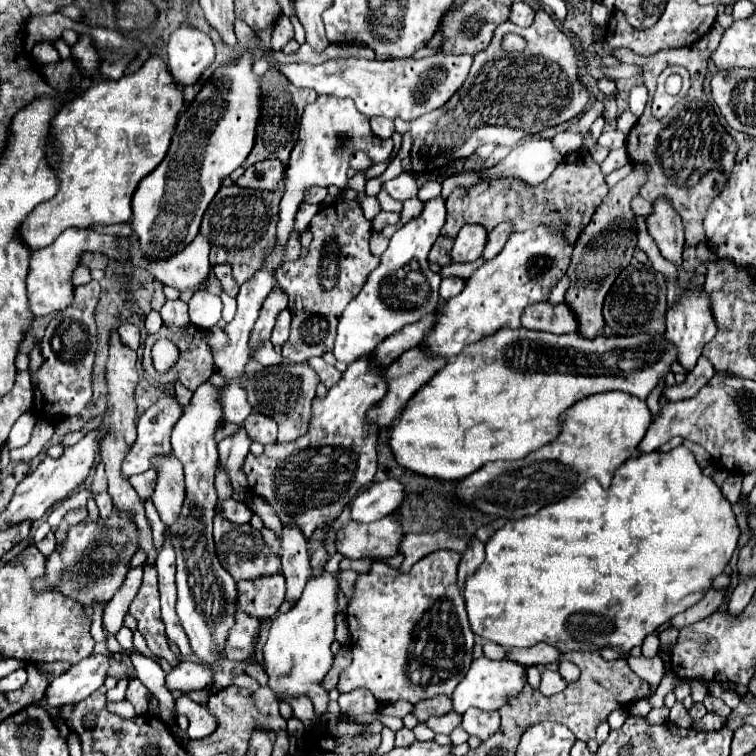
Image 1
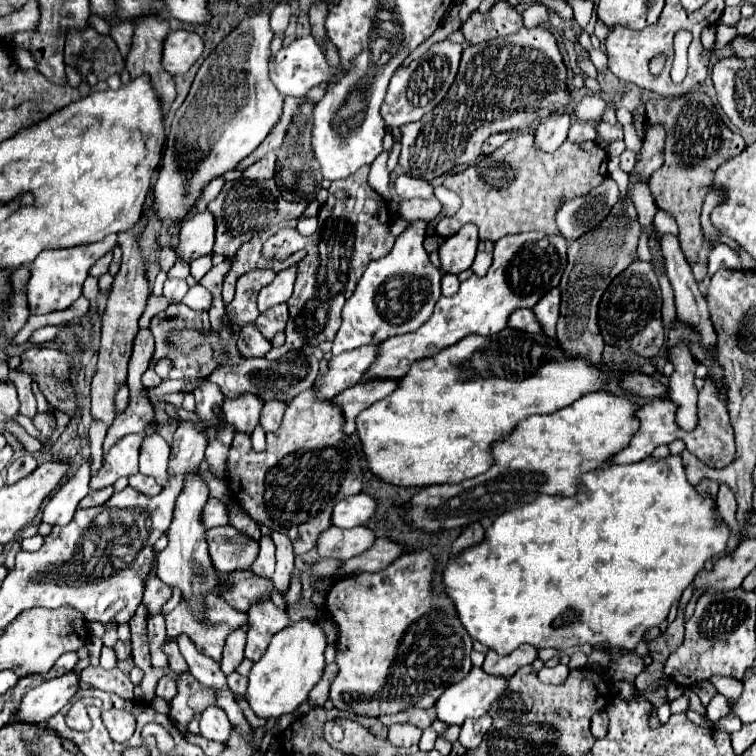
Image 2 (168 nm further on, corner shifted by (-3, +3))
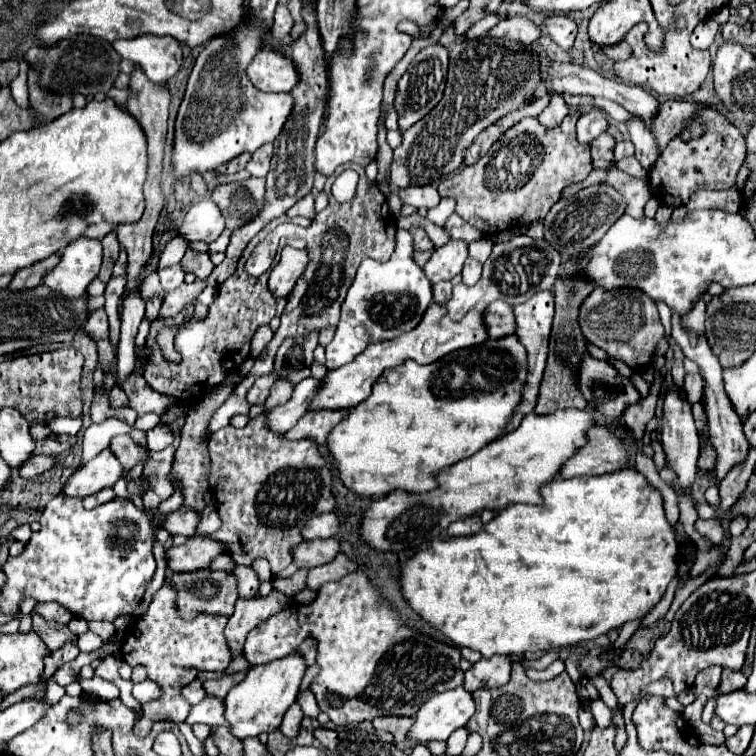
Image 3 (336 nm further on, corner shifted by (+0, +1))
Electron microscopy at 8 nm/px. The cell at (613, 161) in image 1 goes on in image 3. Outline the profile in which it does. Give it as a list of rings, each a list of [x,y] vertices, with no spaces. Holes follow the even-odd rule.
[[[634,156],[618,160],[618,162],[616,162],[616,166],[618,166],[620,170],[624,170],[626,174],[634,176],[634,178],[640,178],[640,180],[646,180],[646,178],[648,178],[648,170],[644,170],[644,168],[638,164],[638,160],[636,160]]]

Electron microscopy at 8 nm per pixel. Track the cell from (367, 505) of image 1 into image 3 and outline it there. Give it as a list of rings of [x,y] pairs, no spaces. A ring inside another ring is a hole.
[[[334,512],[318,514],[316,518],[308,518],[308,522],[304,524],[304,530],[300,530],[300,534],[304,534],[304,540],[330,538],[336,532],[338,532],[338,518]]]

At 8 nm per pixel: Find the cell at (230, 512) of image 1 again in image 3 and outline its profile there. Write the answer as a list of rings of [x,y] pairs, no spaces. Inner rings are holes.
[[[180,508],[174,510],[172,514],[168,514],[168,518],[164,518],[162,528],[166,532],[174,534],[182,534],[182,536],[192,536],[196,532],[196,524],[200,520],[200,514],[190,510],[190,508]]]

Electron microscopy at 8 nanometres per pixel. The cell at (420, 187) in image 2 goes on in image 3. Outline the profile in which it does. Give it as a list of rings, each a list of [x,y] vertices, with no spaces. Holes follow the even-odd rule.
[[[408,186],[404,190],[398,190],[404,204],[416,206],[416,208],[434,208],[440,202],[440,194],[434,186]]]

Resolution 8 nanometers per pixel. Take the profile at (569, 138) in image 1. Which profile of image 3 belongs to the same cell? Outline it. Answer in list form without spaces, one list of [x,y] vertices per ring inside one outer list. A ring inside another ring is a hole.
[[[602,110],[584,112],[578,120],[578,142],[590,144],[594,138],[598,138],[606,130],[608,130],[608,118]]]

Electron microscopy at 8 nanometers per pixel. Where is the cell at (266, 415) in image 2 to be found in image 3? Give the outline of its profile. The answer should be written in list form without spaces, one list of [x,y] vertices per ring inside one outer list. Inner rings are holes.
[[[276,380],[270,390],[270,396],[266,398],[266,410],[272,410],[274,406],[288,402],[288,398],[292,396],[292,390],[294,386],[288,380]]]

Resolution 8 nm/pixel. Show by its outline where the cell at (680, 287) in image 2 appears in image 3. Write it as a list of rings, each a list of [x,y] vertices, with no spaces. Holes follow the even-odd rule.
[[[672,314],[672,338],[678,342],[678,346],[682,348],[684,356],[694,360],[704,378],[706,378],[706,392],[704,392],[704,408],[706,408],[706,416],[708,416],[708,426],[710,426],[710,442],[716,450],[716,466],[714,466],[714,478],[716,482],[720,482],[736,464],[742,464],[748,456],[748,450],[750,450],[750,444],[748,440],[744,438],[744,432],[742,432],[742,418],[734,412],[728,396],[724,394],[724,386],[722,386],[722,366],[718,362],[718,358],[712,354],[708,342],[704,336],[698,338],[698,346],[690,346],[690,338],[688,338],[688,332],[680,326],[680,316],[678,314]]]

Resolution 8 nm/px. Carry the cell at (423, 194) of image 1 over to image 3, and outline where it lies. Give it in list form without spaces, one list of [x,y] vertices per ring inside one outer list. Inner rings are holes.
[[[442,198],[438,206],[434,206],[434,208],[428,210],[428,220],[432,220],[438,226],[444,226],[446,220],[448,220],[448,216],[454,212],[454,204],[456,202],[452,202],[452,198]]]

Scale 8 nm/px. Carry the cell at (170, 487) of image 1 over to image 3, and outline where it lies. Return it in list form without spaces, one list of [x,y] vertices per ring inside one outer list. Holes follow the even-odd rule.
[[[130,436],[112,438],[110,450],[112,450],[112,454],[116,454],[116,458],[120,460],[120,464],[124,468],[134,468],[138,462],[146,464],[146,460],[148,460],[148,450],[136,446]]]

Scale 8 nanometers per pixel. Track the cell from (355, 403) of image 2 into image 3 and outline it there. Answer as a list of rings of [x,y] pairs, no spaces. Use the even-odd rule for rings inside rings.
[[[316,410],[306,412],[294,428],[290,428],[284,438],[286,440],[300,440],[300,438],[312,438],[318,442],[320,454],[326,454],[326,436],[328,432],[348,414],[348,410]]]

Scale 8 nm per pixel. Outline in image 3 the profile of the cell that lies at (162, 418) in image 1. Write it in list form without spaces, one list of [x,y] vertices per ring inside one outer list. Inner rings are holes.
[[[102,450],[96,458],[82,464],[64,484],[64,496],[86,498],[100,492],[102,488],[114,486],[122,474],[122,466],[110,450]]]

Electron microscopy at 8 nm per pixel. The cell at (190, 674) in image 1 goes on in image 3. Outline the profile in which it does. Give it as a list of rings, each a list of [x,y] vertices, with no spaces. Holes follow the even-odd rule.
[[[270,592],[270,596],[254,596],[254,598],[238,598],[234,614],[228,618],[226,624],[226,638],[232,650],[232,656],[240,656],[244,648],[246,634],[256,628],[260,622],[270,618],[272,614],[280,612],[284,608],[284,596],[280,592]]]

